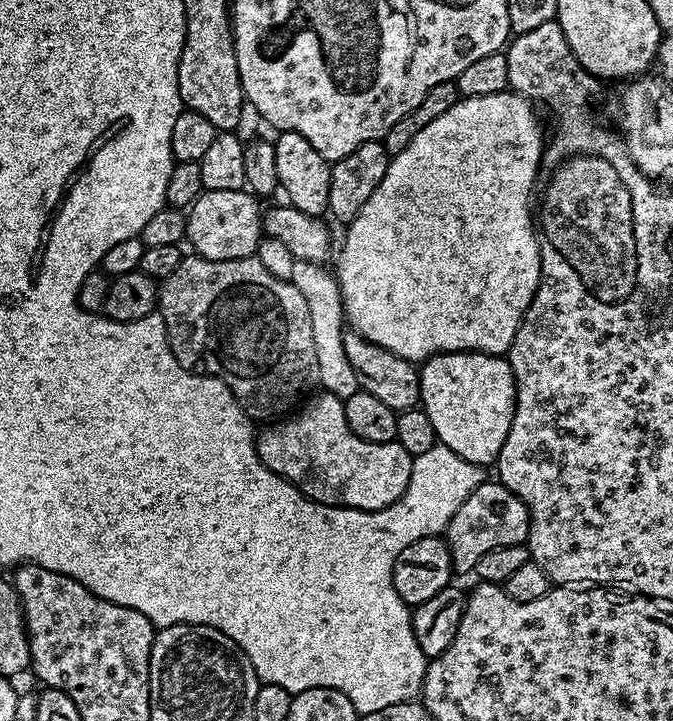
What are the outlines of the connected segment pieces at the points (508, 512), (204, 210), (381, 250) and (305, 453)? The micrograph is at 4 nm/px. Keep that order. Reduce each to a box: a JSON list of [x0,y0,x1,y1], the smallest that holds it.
[[446,482,528,573],[186,190,262,260],[334,90,546,362],[256,391,413,512]]

